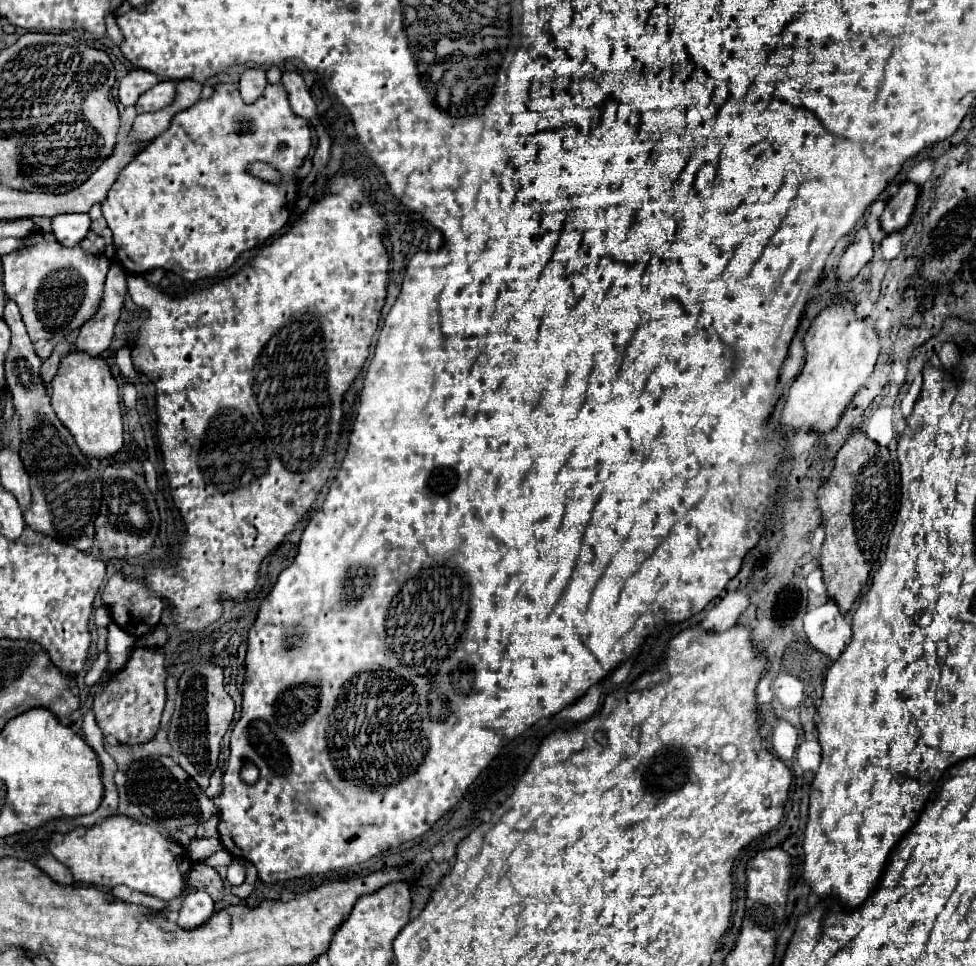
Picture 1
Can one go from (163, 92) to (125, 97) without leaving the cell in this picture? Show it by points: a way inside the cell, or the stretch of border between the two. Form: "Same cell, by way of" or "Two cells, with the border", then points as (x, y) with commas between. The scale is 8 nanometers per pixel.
Two cells, with the border (135, 106), (135, 104), (138, 102), (138, 99), (146, 91), (152, 90), (152, 87), (155, 87), (160, 82), (160, 80)

